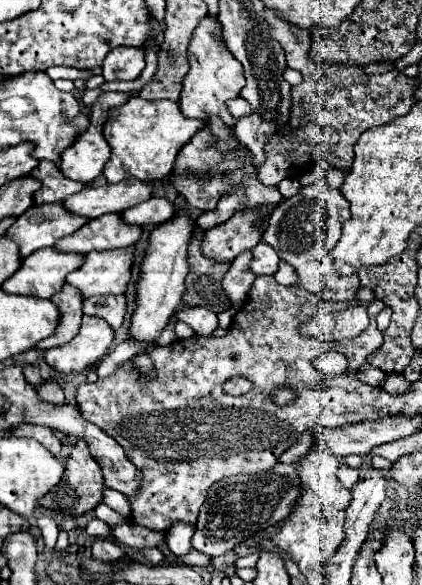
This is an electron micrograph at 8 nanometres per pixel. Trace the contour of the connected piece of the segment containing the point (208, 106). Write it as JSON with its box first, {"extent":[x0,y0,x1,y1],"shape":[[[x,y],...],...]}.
{"extent":[181,16,245,126],"shape":[[[205,16],[201,24],[197,26],[197,32],[193,32],[193,40],[189,42],[189,64],[191,70],[183,80],[183,92],[181,92],[181,112],[187,118],[201,118],[207,122],[209,114],[219,116],[227,126],[233,126],[235,120],[231,118],[225,102],[231,98],[239,96],[239,90],[245,86],[245,76],[243,76],[243,66],[235,56],[229,52],[229,48],[221,40],[221,22],[217,16]]]}

